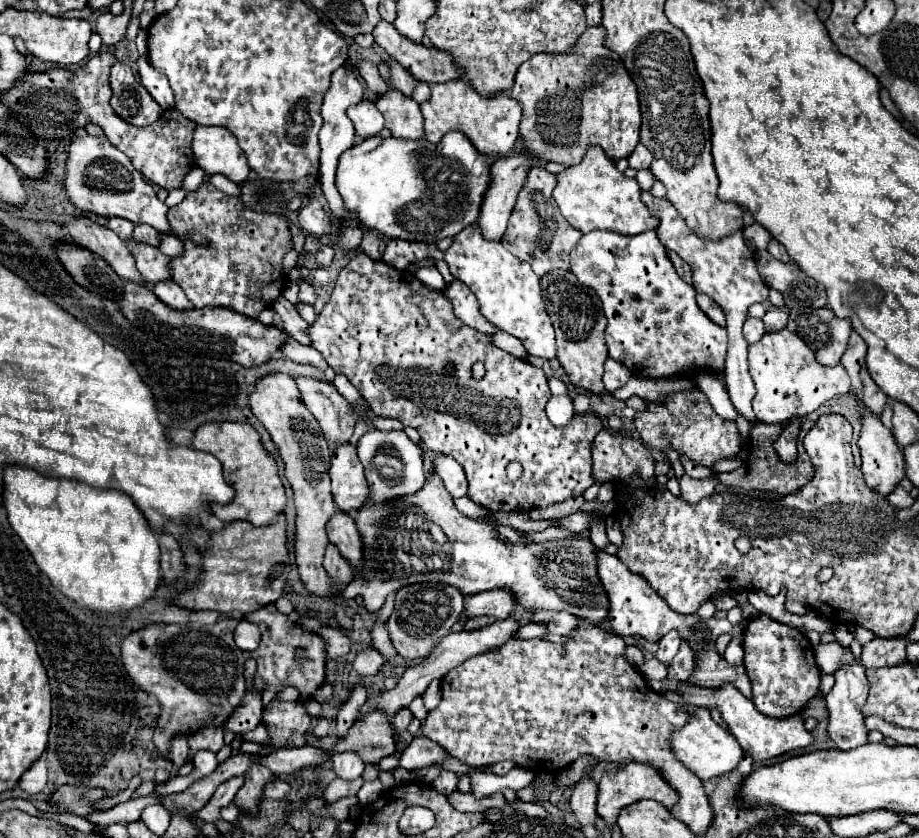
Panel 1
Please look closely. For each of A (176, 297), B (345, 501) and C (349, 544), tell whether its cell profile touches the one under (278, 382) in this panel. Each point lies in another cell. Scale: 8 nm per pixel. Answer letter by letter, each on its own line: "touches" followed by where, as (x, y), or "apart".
A: apart
B: touches (330, 479)
C: touches (326, 526)

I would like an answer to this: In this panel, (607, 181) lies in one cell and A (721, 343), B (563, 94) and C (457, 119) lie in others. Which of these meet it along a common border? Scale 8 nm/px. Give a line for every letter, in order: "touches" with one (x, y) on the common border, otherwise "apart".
A: touches (618, 232)
B: touches (587, 149)
C: apart

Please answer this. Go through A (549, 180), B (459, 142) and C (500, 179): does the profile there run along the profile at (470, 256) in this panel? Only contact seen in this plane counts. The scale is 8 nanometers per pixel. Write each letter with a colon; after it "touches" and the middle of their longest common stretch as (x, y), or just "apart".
A: touches (520, 258)
B: touches (464, 228)
C: touches (483, 236)

